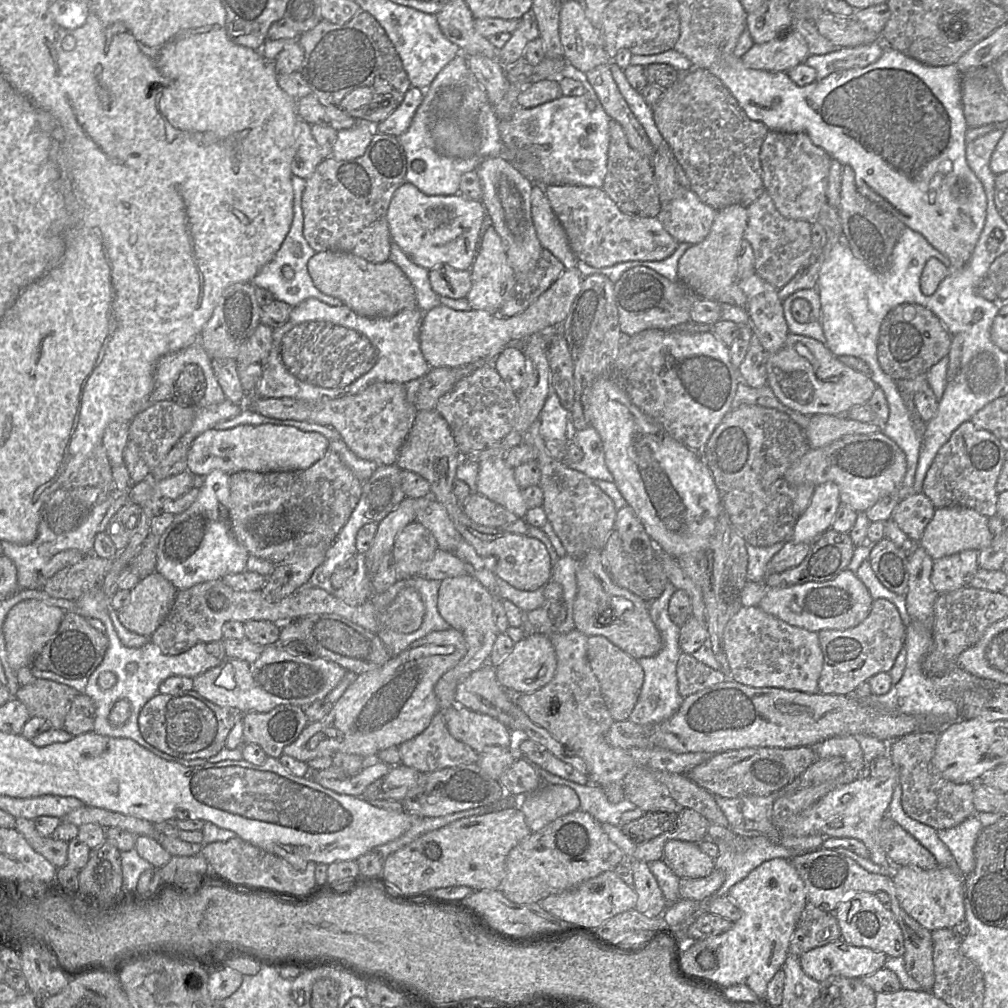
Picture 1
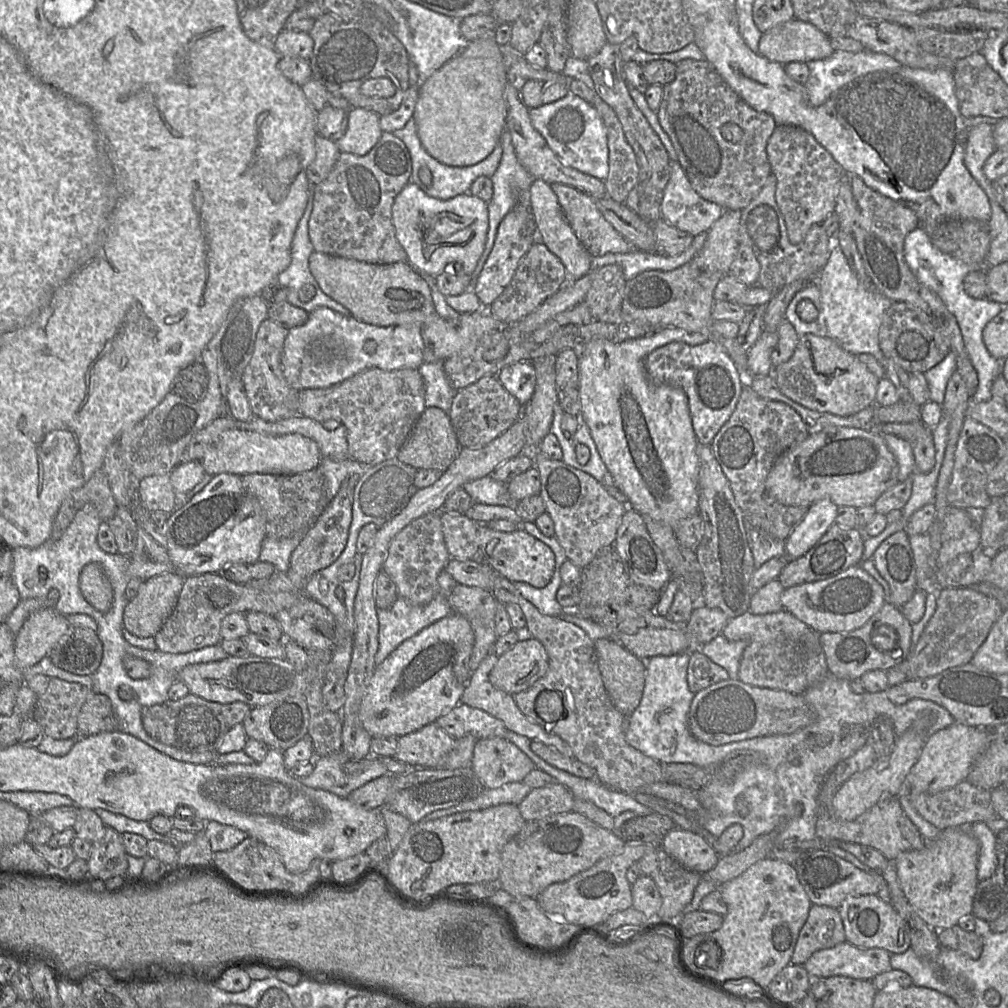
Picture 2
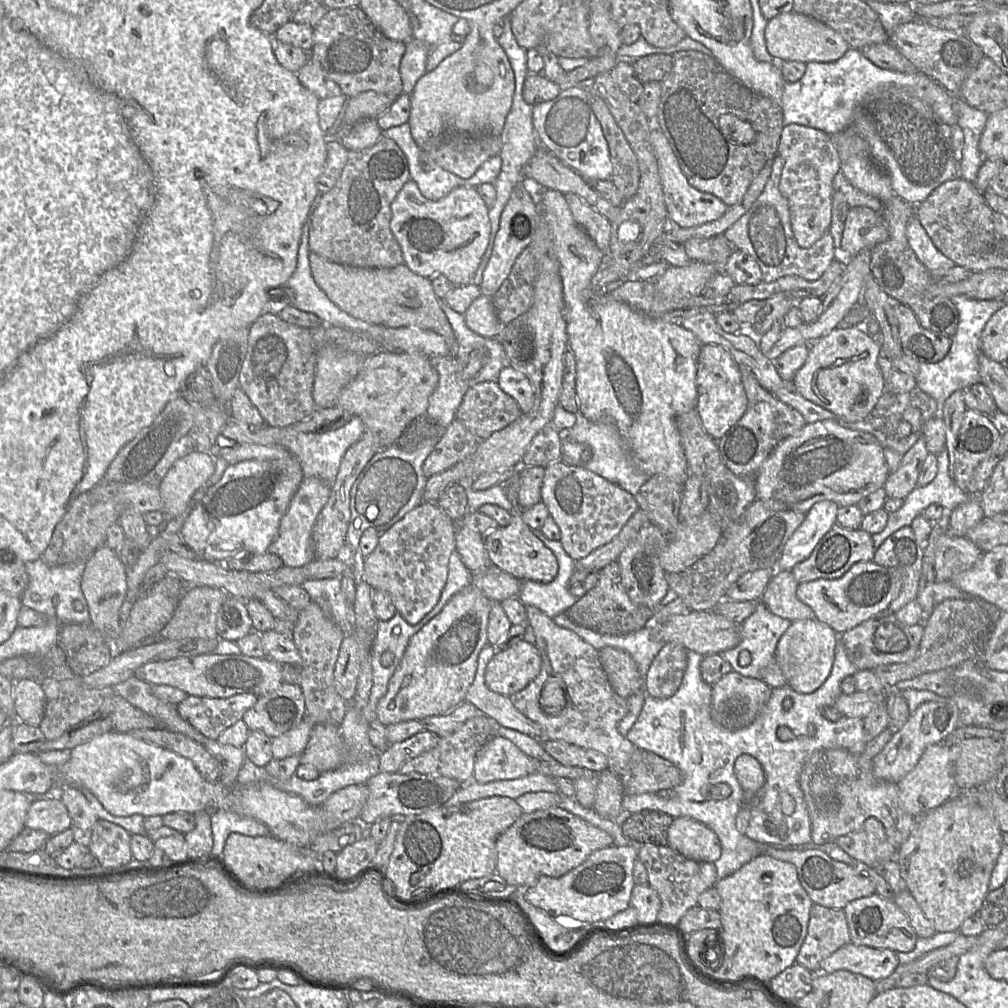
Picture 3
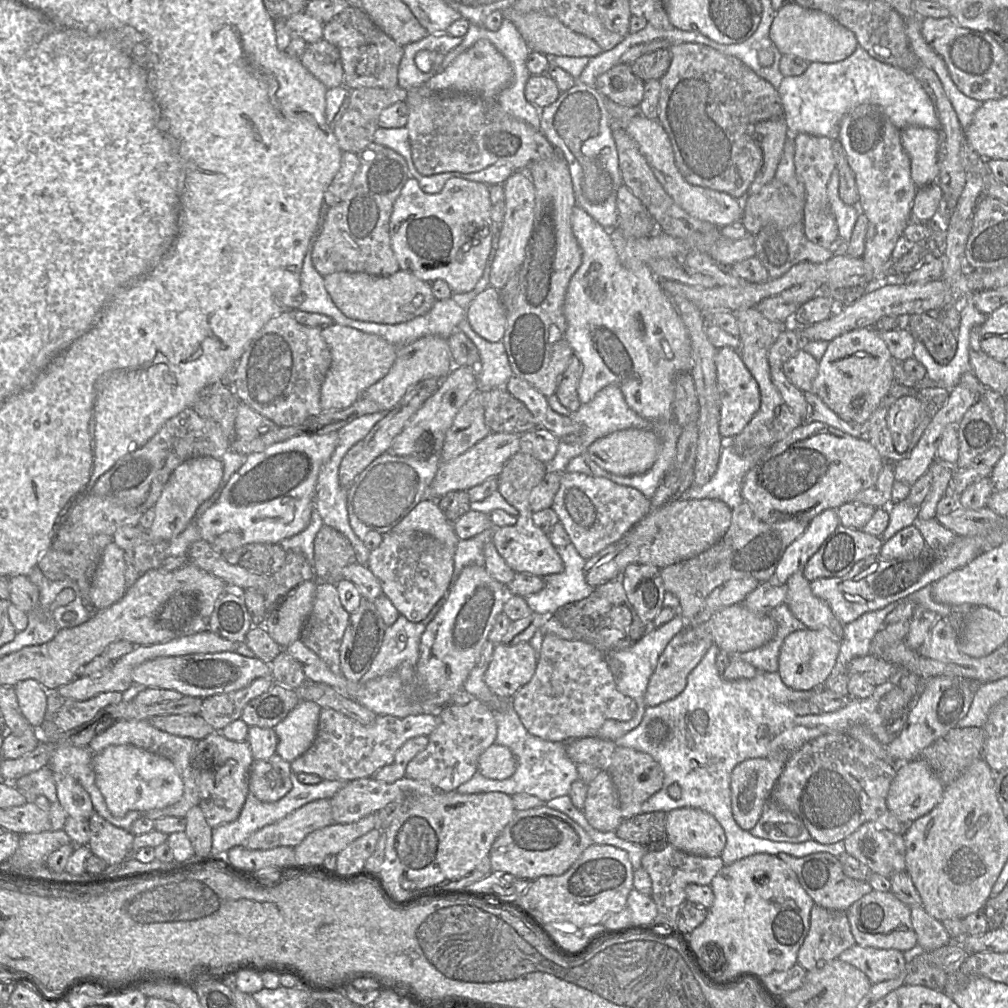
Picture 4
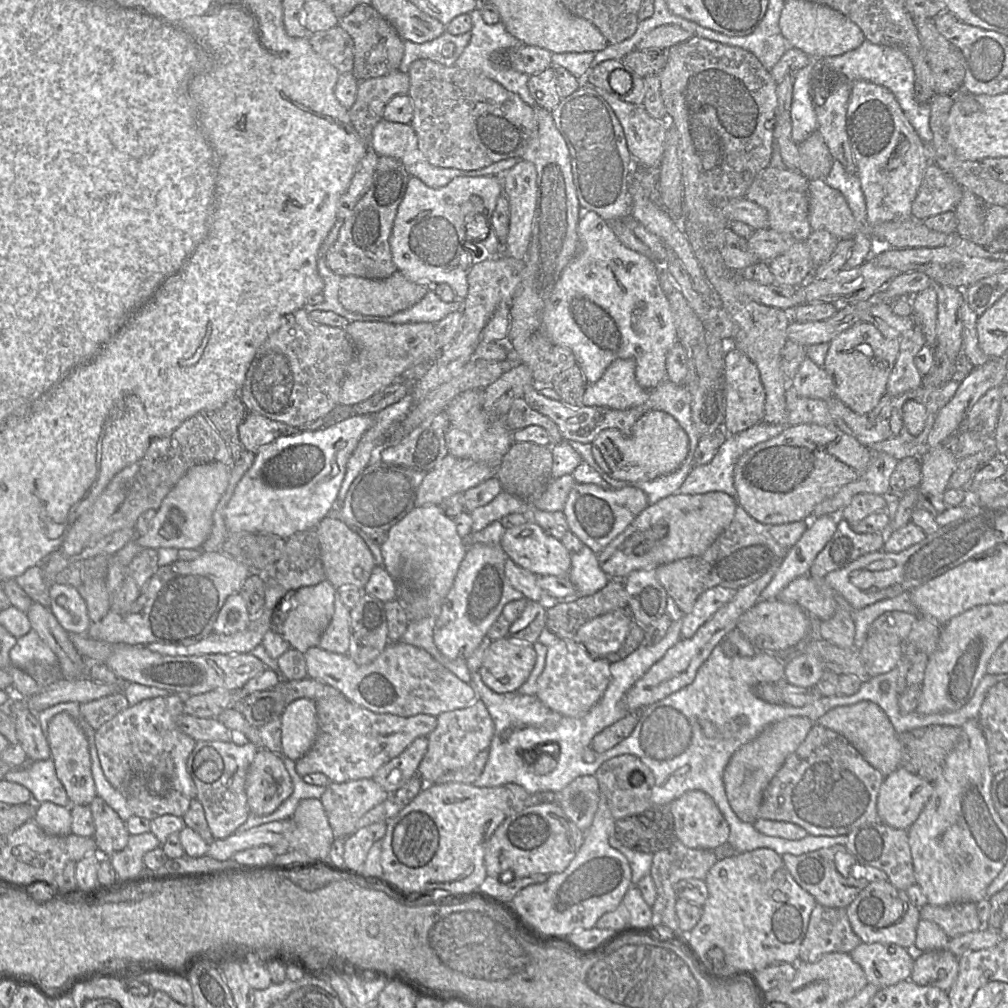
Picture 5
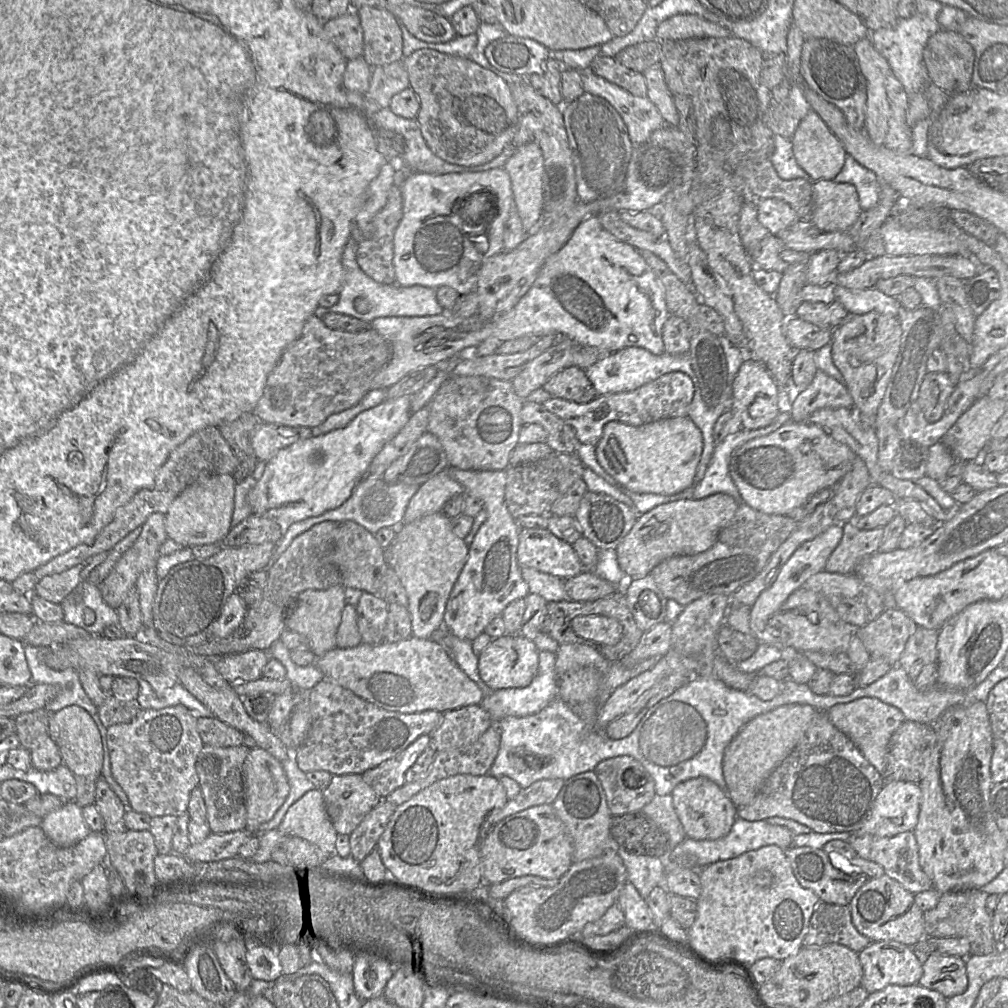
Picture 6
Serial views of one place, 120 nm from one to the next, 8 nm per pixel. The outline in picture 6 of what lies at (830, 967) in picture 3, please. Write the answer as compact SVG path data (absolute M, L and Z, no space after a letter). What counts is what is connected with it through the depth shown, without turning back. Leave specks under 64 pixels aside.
M872 941L858 957L863 968L860 986L869 994L888 985L916 984L923 974L913 947L897 941Z

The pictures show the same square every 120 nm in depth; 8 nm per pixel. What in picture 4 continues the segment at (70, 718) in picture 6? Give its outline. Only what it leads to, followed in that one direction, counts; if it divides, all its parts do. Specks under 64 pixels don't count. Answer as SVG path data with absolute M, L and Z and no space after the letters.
M67 775L57 781L57 796L60 805L70 817L89 820L94 812L89 794L72 776Z

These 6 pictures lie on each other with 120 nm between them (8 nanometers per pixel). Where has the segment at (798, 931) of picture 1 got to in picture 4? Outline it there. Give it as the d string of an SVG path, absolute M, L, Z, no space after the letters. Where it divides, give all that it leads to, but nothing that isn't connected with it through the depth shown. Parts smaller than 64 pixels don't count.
M813 904L810 928L798 950L797 964L806 971L822 968L846 949L855 945L845 911Z

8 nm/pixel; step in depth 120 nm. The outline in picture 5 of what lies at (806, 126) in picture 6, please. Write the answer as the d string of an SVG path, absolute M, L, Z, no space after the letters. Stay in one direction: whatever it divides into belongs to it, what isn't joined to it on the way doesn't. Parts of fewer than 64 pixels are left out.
M818 130L798 144L798 151L798 171L803 176L809 181L825 179L828 176L834 159Z

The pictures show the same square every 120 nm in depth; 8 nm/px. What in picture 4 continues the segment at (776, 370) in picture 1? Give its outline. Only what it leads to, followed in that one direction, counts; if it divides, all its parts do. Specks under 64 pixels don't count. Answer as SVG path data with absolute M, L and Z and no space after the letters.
M873 328L846 332L828 343L823 357L818 361L818 372L812 384L812 392L844 421L861 424L873 414L894 383L893 365L894 359L887 345Z

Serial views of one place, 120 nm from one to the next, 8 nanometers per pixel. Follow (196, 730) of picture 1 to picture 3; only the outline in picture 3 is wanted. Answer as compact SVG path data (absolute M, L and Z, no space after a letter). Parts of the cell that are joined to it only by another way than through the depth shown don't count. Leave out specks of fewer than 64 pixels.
M238 694L229 698L209 698L188 695L176 705L179 716L207 739L217 740L228 727L241 720L259 697Z

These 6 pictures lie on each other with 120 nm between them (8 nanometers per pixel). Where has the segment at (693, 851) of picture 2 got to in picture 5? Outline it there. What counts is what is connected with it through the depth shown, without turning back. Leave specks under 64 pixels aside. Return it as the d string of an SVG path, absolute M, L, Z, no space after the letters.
M689 790L669 804L676 840L688 848L714 850L723 846L729 826L713 799L701 790Z

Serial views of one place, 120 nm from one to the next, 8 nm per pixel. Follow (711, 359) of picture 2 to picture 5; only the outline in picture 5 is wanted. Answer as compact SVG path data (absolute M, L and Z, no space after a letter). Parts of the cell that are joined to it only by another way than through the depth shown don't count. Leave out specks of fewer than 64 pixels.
M729 346L724 354L726 414L724 430L734 435L763 421L765 390L757 366L743 352Z

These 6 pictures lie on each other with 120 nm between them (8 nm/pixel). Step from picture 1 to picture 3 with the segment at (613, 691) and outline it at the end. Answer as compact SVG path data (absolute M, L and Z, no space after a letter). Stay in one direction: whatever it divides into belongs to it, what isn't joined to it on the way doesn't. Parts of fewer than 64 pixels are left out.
M606 646L599 650L599 659L608 682L617 695L627 699L644 689L644 679L627 652Z

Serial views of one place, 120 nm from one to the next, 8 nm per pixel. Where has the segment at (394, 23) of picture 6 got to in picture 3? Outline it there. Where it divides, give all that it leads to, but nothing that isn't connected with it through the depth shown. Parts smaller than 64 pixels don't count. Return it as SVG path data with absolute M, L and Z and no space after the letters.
M360 6L328 9L314 27L313 46L309 57L317 60L329 78L336 82L342 93L349 98L362 92L374 90L396 100L402 94L400 63L406 50L406 43L384 36L371 22Z

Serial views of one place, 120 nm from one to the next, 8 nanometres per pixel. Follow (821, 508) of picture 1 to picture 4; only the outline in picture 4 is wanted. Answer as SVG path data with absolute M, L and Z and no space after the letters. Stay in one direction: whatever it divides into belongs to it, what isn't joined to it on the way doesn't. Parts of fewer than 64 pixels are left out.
M827 509L815 516L805 532L788 546L770 582L784 585L792 574L802 571L811 556L839 525L836 509Z

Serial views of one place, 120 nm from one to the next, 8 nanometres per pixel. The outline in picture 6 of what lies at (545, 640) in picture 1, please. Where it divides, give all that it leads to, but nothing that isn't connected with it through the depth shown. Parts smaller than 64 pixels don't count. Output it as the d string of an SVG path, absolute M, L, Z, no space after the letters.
M504 634L494 638L478 655L478 672L482 681L492 690L528 686L538 671L539 651L534 641L520 634Z

